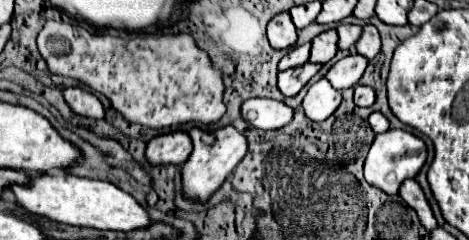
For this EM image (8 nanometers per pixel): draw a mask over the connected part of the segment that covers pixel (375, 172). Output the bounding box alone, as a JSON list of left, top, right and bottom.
[364,129,428,195]

